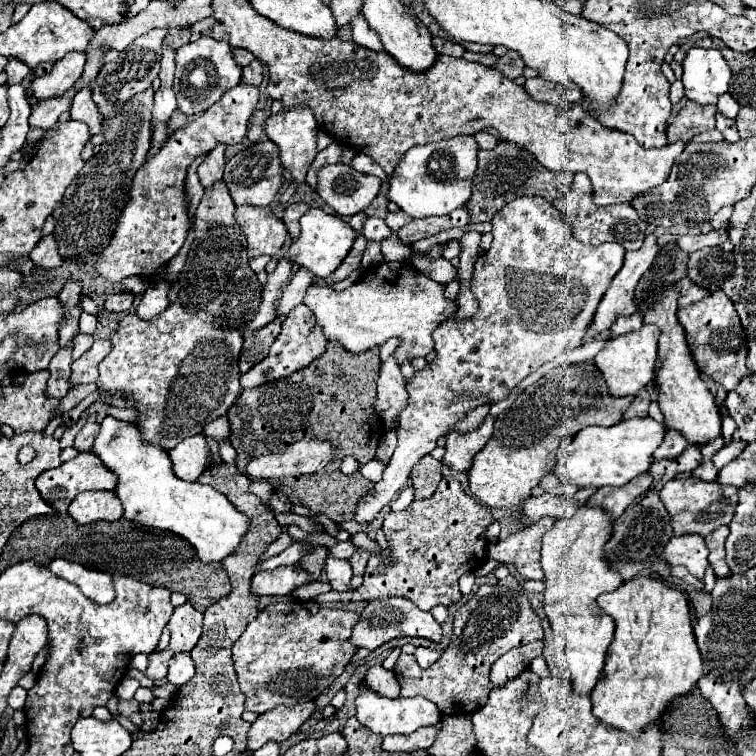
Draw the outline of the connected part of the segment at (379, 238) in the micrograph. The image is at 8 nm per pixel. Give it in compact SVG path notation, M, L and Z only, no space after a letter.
M366 218L362 234L366 240L374 240L374 242L384 242L386 238L392 236L392 230L386 226L386 222L382 218Z

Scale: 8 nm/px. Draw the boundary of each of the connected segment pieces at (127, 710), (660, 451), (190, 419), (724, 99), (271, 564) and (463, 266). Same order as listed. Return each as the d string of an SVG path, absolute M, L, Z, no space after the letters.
M132 698L132 700L120 700L118 702L118 714L120 716L124 716L124 718L130 718L132 714L136 714L138 712L138 702Z
M668 428L666 436L664 436L664 442L654 452L654 458L656 460L660 460L660 458L676 458L686 446L688 446L688 440L678 430Z
M170 304L160 316L152 318L152 320L140 320L136 314L128 314L124 316L120 322L118 322L118 328L114 332L114 336L110 338L112 342L112 350L106 354L106 358L100 362L100 378L98 378L98 390L100 392L126 392L128 400L134 402L134 408L138 410L138 428L140 428L140 434L142 434L142 440L146 444L154 444L154 446L160 446L162 450L172 450L178 442L186 440L188 436L192 434L200 434L204 430L206 424L210 424L212 420L224 416L228 412L228 408L236 402L236 398L240 396L242 392L242 386L240 386L240 368L238 368L238 358L240 358L240 350L242 350L242 332L236 330L236 328L220 328L220 326L214 326L214 316L208 314L208 312L196 312L196 314L190 314L188 310L184 310L184 306L180 304Z
M722 94L716 106L718 106L718 112L722 112L722 114L728 116L728 118L734 118L734 116L738 114L738 110L740 110L738 102L736 102L730 94Z
M294 542L294 544L292 544L288 550L284 550L282 554L264 560L264 562L258 566L258 570L268 570L268 568L274 570L274 568L278 568L278 566L296 564L298 560L302 560L302 556L306 554L306 550L308 550L308 546L304 546L304 544L300 544L300 542Z
M468 232L460 238L462 242L462 254L460 254L460 270L458 270L458 282L462 286L468 284L470 276L472 276L472 266L478 258L478 244L480 244L482 234L478 232Z

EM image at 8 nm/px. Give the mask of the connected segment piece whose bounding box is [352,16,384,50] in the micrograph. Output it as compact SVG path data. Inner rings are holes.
M362 16L352 20L352 36L354 36L354 42L360 44L360 46L364 46L364 48L384 50L378 34L368 26L368 22L366 22Z

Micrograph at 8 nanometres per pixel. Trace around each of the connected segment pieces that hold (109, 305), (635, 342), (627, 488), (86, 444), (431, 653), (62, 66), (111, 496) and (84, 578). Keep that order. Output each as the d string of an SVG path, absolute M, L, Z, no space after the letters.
M114 294L110 296L106 302L104 302L104 310L108 312L128 312L132 308L132 302L134 302L134 296L132 294Z
M642 326L636 332L616 336L606 342L606 346L594 356L594 366L600 370L608 384L608 394L612 398L636 396L638 390L646 388L656 374L656 350L658 350L660 330L656 326Z
M646 472L646 474L640 474L638 478L634 478L632 482L620 486L620 488L600 488L596 490L588 504L590 506L600 506L604 508L606 512L610 512L612 518L618 518L630 504L636 502L636 498L640 498L644 494L644 490L648 490L652 484L652 476Z
M90 416L86 420L86 426L78 432L74 448L78 452L88 452L92 448L92 444L94 444L94 436L98 436L98 424L96 424L96 416Z
M416 648L414 658L416 658L416 662L418 662L422 668L428 668L428 666L432 666L432 664L440 658L440 654L442 654L442 652L432 650L432 648Z
M72 52L72 54L66 54L60 62L56 62L50 74L34 76L30 72L22 82L26 96L36 98L36 100L48 100L54 96L62 96L80 78L80 74L84 72L84 64L86 64L84 54Z
M82 492L72 500L68 514L78 524L90 524L98 520L114 522L122 518L122 504L114 492Z
M52 560L52 564L48 564L48 568L76 584L88 598L92 598L94 602L100 602L100 604L110 604L114 598L116 598L116 590L114 590L114 582L112 582L112 574L106 574L106 572L96 572L96 570L90 570L90 568L84 568L76 562L68 562L68 560Z

